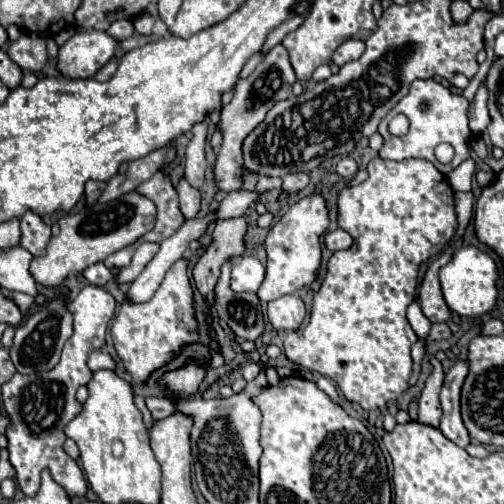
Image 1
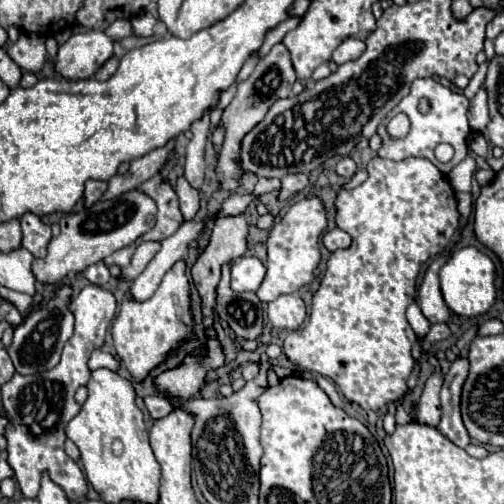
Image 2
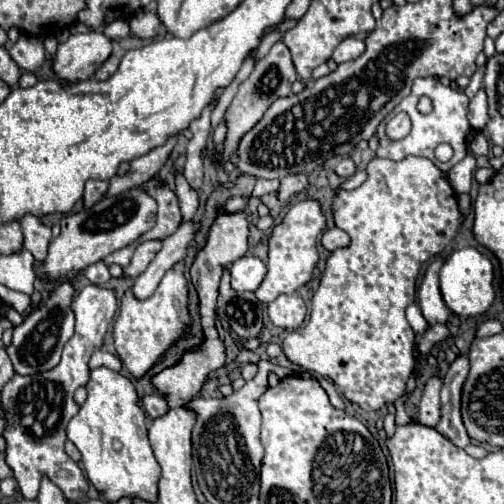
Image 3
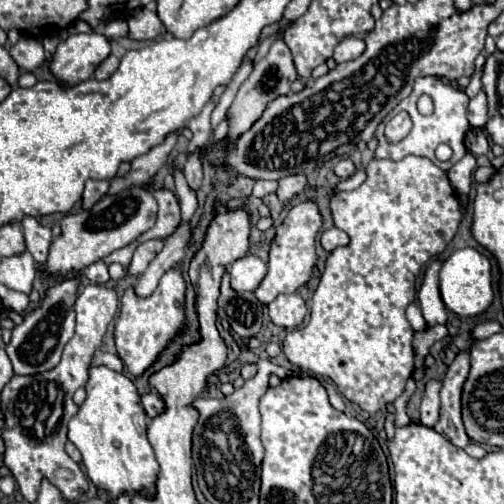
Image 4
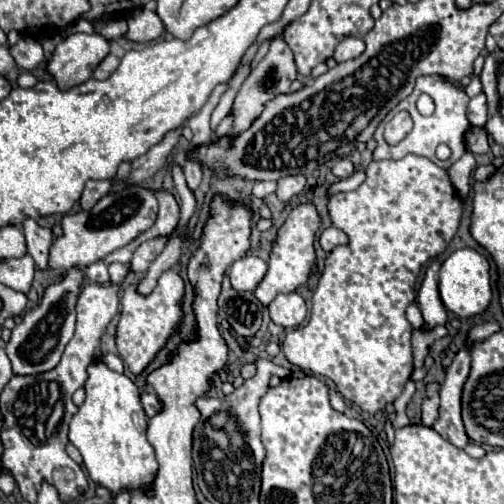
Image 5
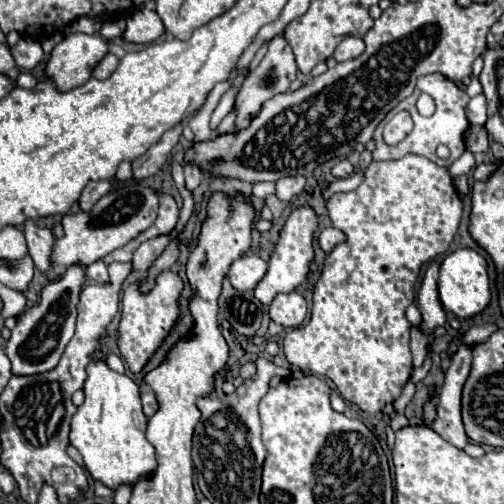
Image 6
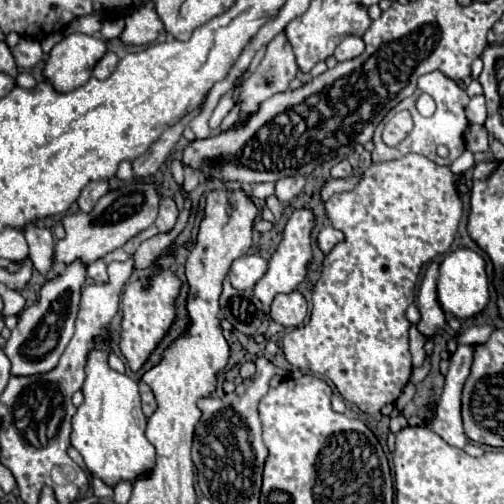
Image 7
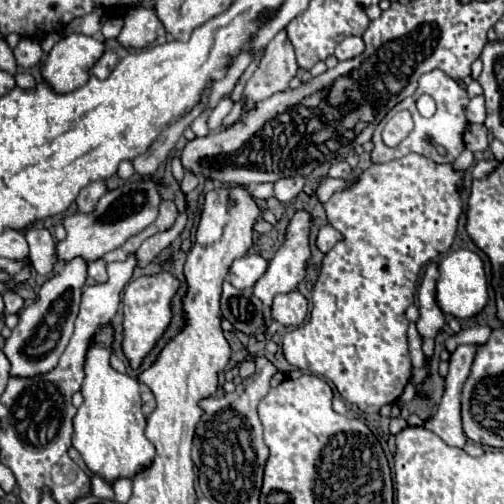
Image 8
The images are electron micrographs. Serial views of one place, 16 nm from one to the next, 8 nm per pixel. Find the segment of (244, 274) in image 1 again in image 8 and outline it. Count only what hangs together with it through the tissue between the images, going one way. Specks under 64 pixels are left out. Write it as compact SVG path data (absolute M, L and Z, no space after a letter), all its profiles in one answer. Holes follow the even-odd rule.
M246 254L232 262L228 278L230 278L232 286L238 290L252 288L258 282L258 278L266 272L266 268L268 268L268 262L262 256Z

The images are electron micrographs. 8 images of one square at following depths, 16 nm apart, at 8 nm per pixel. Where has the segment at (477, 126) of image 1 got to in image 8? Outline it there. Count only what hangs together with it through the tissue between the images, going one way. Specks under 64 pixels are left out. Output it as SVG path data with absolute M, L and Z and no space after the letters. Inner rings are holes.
M476 96L470 100L468 108L466 108L466 118L470 122L476 122L476 124L484 124L486 120L486 108L484 108L484 96Z

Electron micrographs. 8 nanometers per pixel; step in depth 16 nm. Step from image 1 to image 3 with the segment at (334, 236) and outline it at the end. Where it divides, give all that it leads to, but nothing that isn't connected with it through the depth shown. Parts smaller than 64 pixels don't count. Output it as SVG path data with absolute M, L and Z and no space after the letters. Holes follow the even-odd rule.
M332 228L322 234L322 246L330 252L334 252L336 248L346 248L348 244L350 244L350 236L340 228Z

